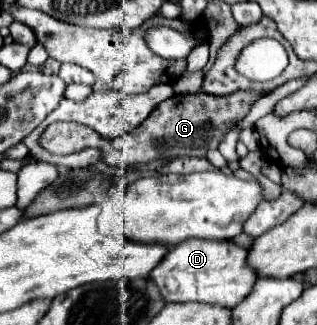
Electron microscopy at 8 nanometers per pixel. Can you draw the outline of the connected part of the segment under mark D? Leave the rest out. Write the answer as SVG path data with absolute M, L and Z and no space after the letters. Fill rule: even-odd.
M186 239L170 249L152 271L150 279L158 283L168 303L198 301L232 309L250 295L258 281L258 273L248 267L248 249L236 245L232 239Z

